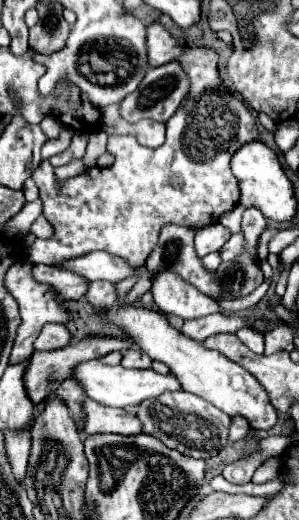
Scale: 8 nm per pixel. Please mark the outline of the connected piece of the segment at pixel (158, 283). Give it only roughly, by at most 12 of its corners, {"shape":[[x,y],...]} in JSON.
{"shape":[[176,272],[152,276],[160,310],[184,320],[220,312],[220,306]]}

